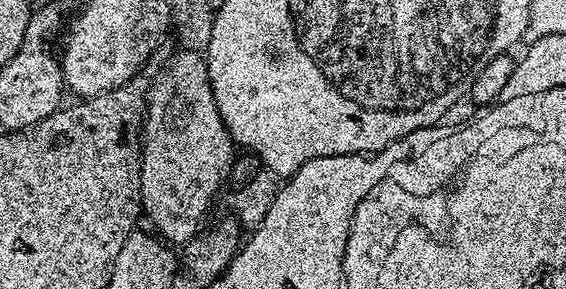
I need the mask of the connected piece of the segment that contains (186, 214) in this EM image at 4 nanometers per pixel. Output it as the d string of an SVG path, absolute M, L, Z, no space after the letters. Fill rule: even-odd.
M185 50L174 58L172 55L168 59L167 68L152 79L149 87L141 147L141 204L162 239L184 244L198 233L197 221L208 212L209 201L216 196L221 181L228 176L233 166L233 150L235 143L215 104L204 57L193 50Z

